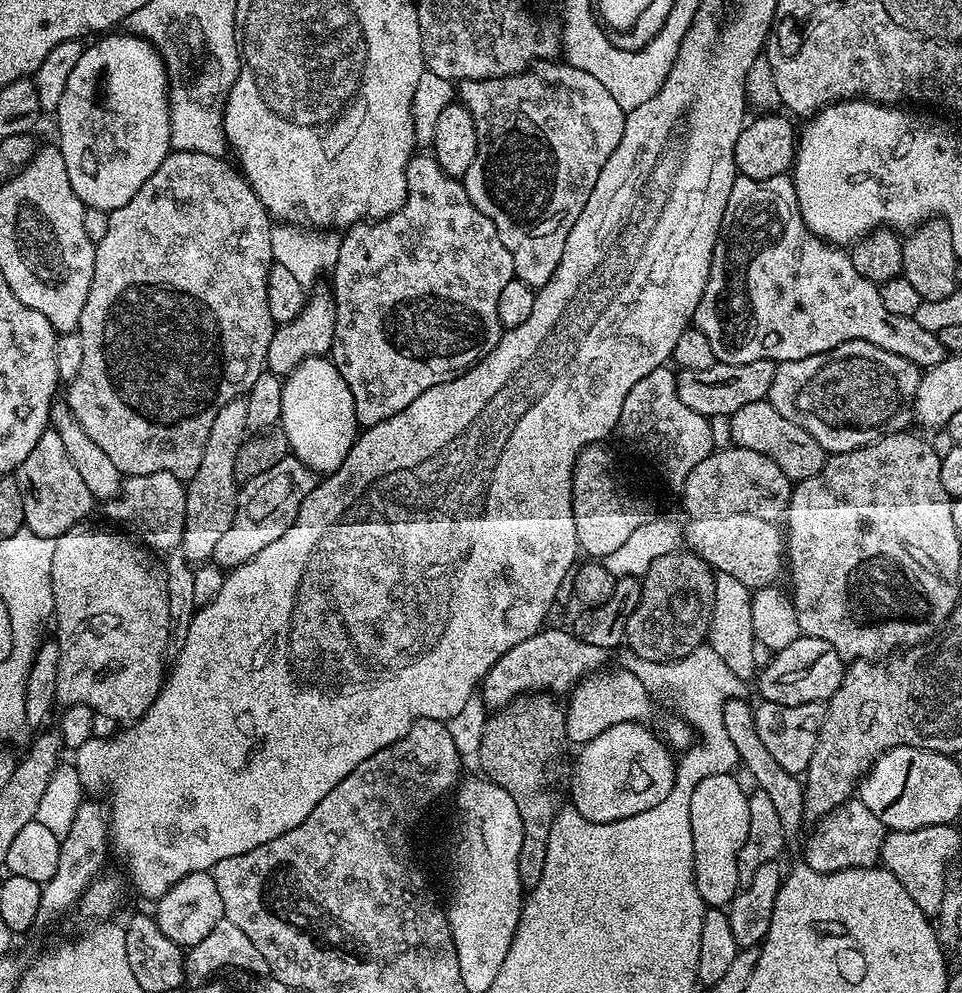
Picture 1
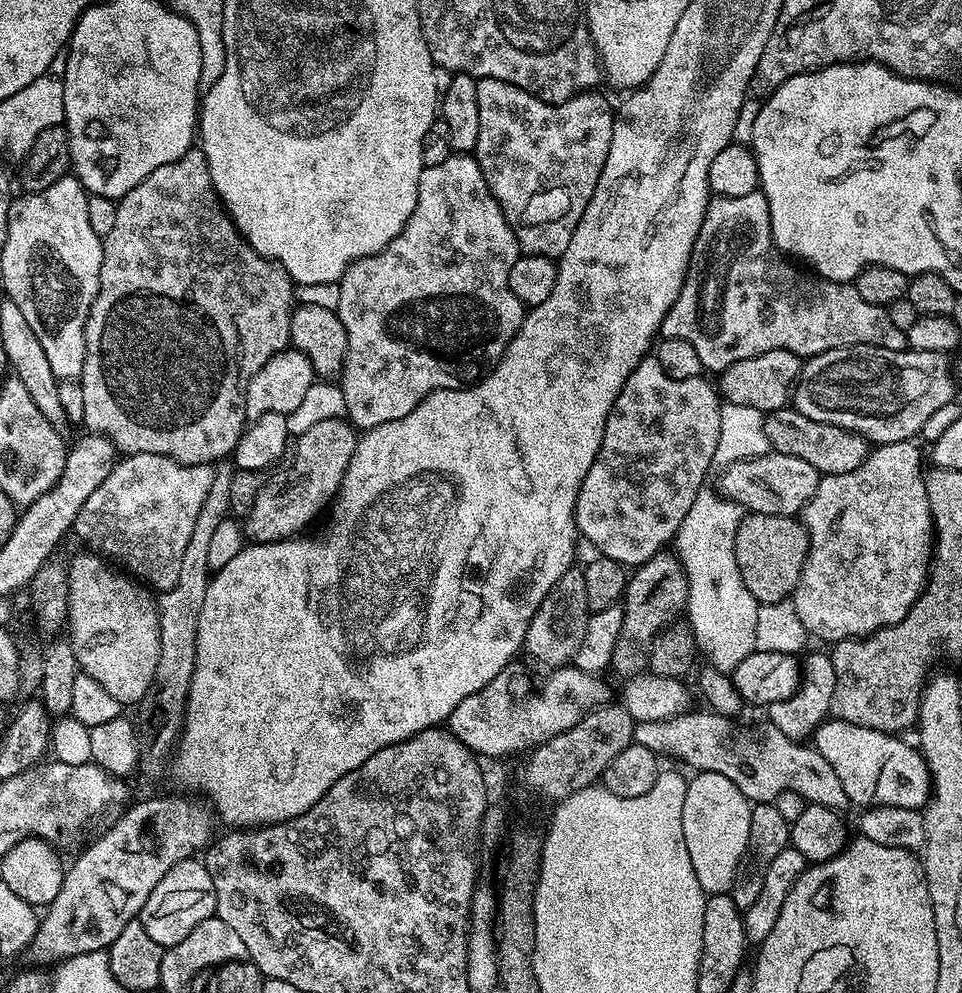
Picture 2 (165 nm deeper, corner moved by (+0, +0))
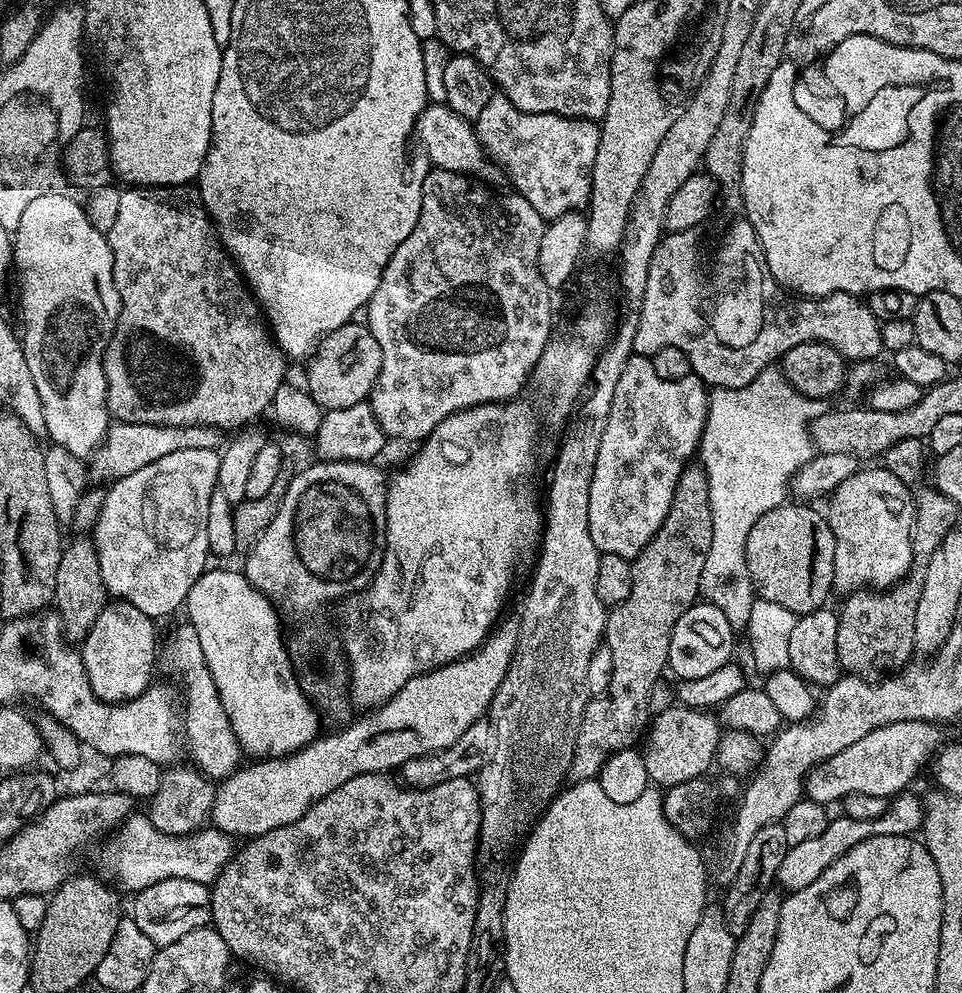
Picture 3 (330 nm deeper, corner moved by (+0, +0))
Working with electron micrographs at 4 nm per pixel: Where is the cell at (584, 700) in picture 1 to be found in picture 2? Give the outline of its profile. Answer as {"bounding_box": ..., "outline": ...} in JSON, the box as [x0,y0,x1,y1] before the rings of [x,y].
{"bounding_box":[633,710,819,803],"outline":[[[689,710],[682,716],[675,716],[666,721],[652,723],[639,721],[633,727],[633,741],[658,756],[663,754],[672,756],[688,764],[693,771],[725,775],[730,782],[738,786],[738,790],[741,790],[751,803],[773,803],[785,790],[797,792],[806,802],[808,801],[808,760],[812,760],[812,756],[819,753],[814,746],[787,738],[786,734],[769,720],[762,720],[756,725],[746,725],[715,711],[703,711]]]}

